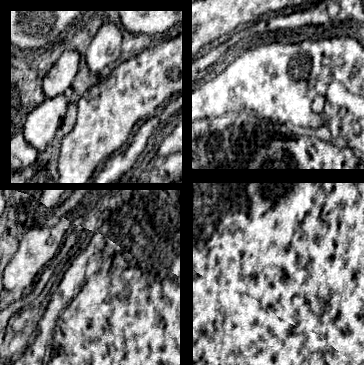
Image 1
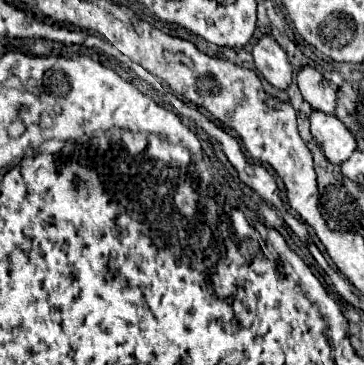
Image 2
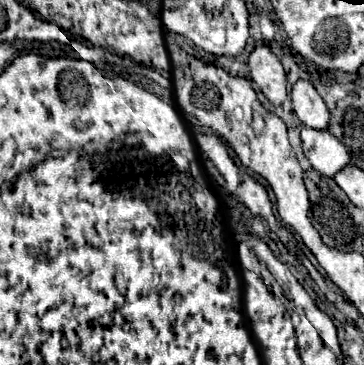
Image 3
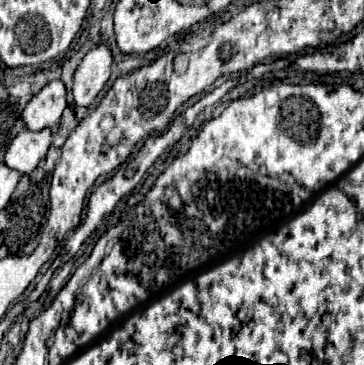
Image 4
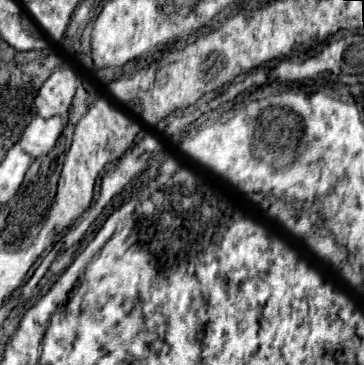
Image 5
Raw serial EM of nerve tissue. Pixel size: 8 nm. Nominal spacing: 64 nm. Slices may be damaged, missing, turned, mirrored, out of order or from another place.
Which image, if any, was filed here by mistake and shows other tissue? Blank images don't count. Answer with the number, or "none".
none

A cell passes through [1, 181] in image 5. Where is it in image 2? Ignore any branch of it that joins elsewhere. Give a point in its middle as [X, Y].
[359, 167]

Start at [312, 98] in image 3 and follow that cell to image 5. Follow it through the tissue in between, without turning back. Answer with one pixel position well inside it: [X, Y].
[56, 98]

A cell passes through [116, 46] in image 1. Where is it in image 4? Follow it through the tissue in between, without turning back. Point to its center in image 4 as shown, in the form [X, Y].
[90, 79]

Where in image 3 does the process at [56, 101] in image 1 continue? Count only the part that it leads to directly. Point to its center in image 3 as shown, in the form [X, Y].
[325, 154]

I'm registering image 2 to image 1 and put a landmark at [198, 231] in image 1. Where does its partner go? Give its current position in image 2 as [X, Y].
[156, 227]

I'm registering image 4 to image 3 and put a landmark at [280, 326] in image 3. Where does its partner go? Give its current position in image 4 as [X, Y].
[66, 341]

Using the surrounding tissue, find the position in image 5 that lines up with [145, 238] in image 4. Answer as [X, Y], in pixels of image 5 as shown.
[157, 209]

